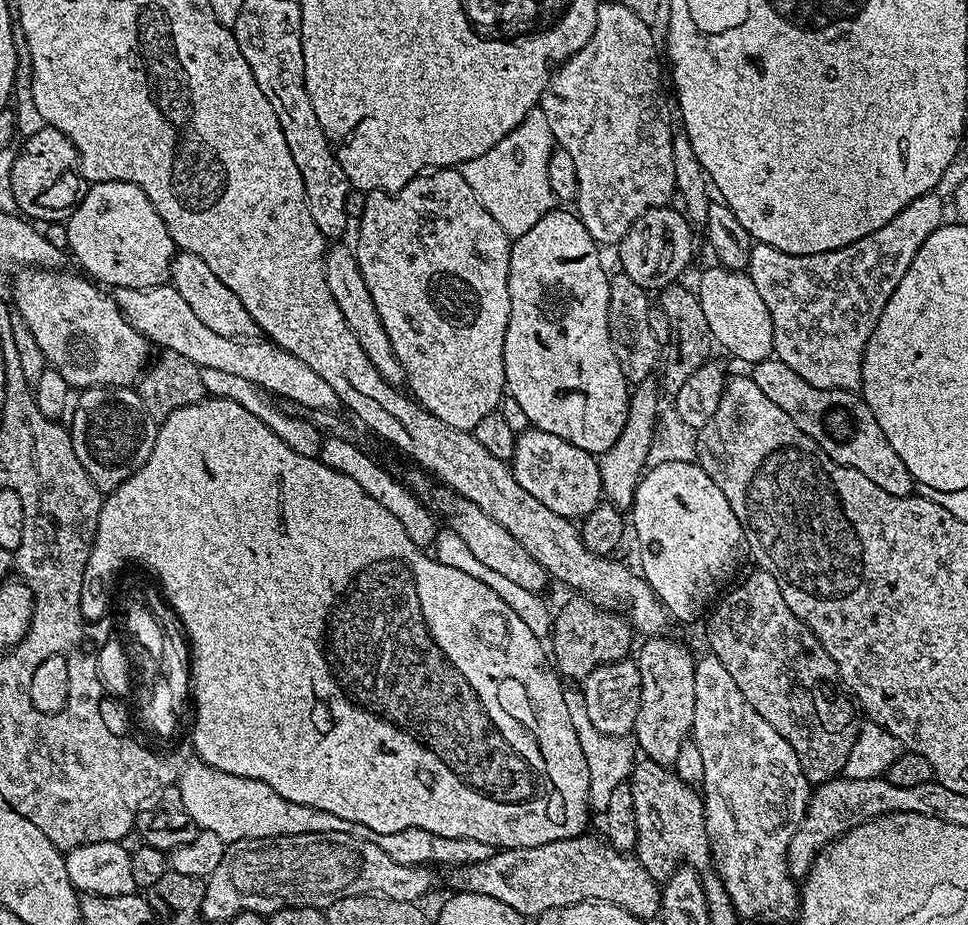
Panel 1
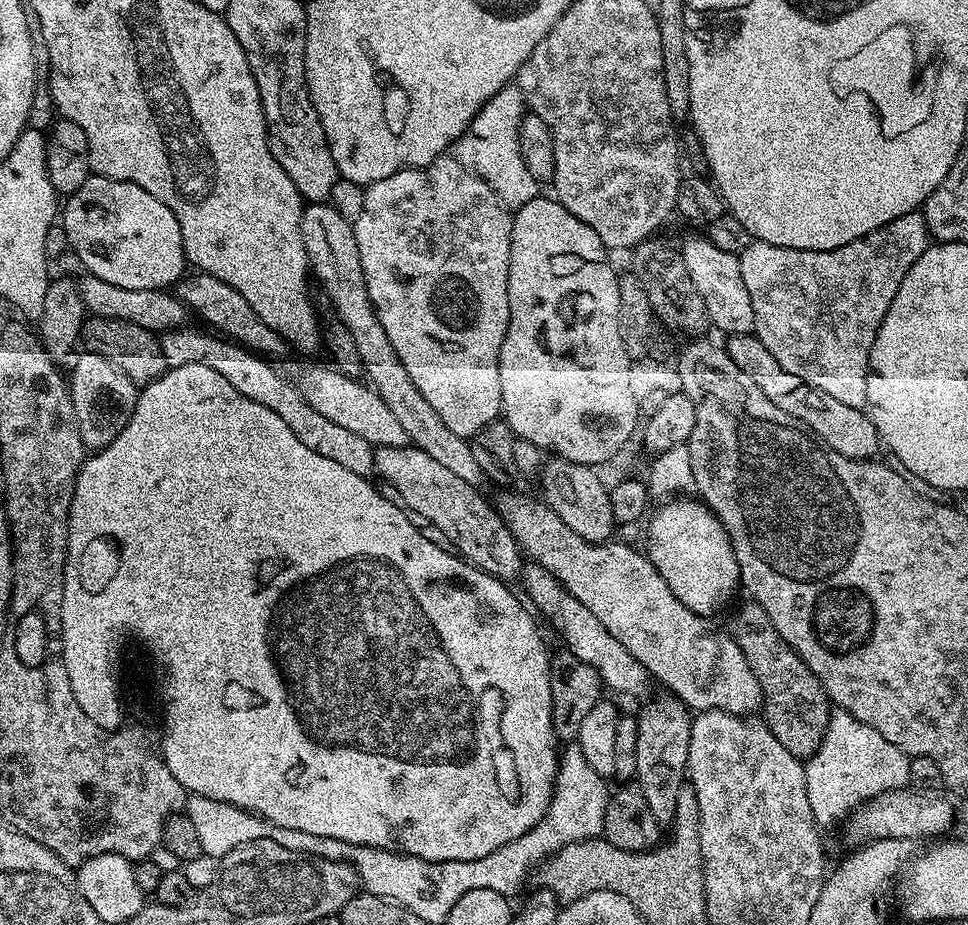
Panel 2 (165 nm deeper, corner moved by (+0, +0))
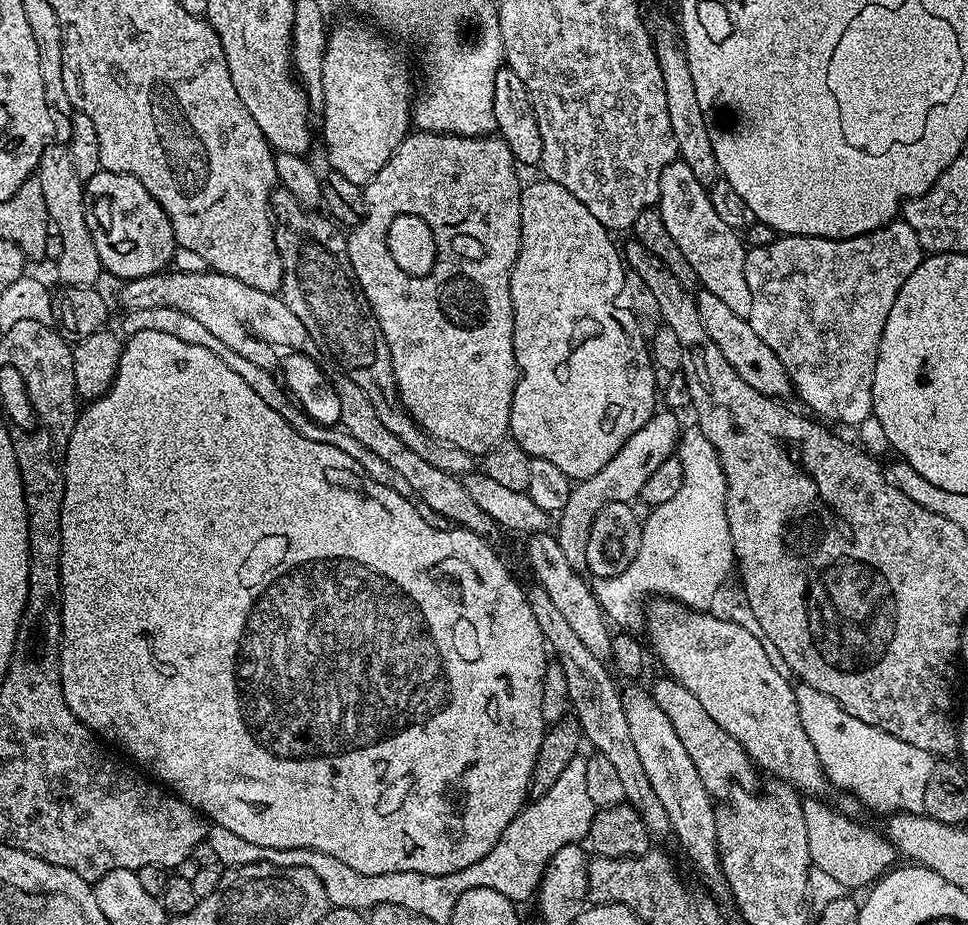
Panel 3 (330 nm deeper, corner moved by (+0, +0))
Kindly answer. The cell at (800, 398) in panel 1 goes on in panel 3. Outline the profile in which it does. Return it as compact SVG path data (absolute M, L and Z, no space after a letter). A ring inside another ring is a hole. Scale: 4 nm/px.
M707 294L697 295L696 305L706 334L710 334L714 346L722 350L722 358L726 358L726 362L734 366L738 378L742 378L746 386L754 386L758 394L770 396L781 402L787 401L788 395L793 395L792 380L788 376L786 366L782 366L778 354L774 354L774 350L770 350L770 346L766 346L766 342L762 342L758 334L754 334L754 326L747 318L733 314L721 300Z

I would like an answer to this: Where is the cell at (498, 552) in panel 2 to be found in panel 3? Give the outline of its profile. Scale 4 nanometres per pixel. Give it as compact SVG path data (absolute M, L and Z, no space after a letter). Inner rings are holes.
M539 586L533 587L533 591L529 591L528 599L531 613L534 614L534 620L542 631L547 647L554 655L554 660L560 664L562 674L566 674L566 690L568 691L570 712L574 719L580 723L583 739L587 743L589 740L596 747L593 749L599 755L605 756L614 766L614 771L618 773L618 778L622 782L626 803L634 810L638 810L638 818L642 818L648 833L653 837L664 835L667 837L670 829L666 818L666 809L663 808L662 802L658 802L658 794L654 794L654 786L650 786L650 778L646 778L646 770L642 767L642 761L638 759L634 741L630 739L630 726L626 723L626 710L622 710L622 702L620 701L621 689L616 688L615 682L612 681L613 673L606 667L605 661L594 658L594 654L590 654L590 650L586 650L586 646L579 640L578 634L574 634L572 627L566 623L566 618L555 609L554 602L551 602L550 596L544 590Z

